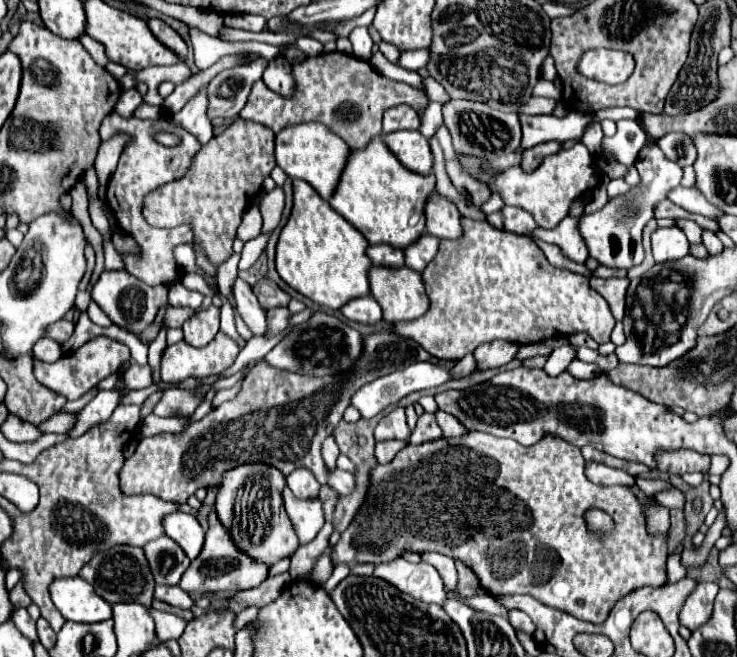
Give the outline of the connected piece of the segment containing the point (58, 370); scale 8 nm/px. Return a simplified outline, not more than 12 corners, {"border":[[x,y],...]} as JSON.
{"border":[[95,337],[55,363],[35,361],[47,389],[75,401],[115,373],[129,349]]}

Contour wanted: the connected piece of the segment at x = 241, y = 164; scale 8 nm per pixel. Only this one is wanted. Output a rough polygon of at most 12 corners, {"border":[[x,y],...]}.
{"border":[[237,117],[191,171],[147,195],[217,268],[275,167],[275,133]]}

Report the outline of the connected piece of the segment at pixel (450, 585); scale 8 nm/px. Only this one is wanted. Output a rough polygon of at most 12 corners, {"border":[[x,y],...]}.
{"border":[[421,553],[439,571],[447,593],[457,593],[455,561],[439,553]]}

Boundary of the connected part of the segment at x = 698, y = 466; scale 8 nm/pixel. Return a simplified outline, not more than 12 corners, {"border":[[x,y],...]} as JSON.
{"border":[[661,451],[659,471],[707,473],[709,457],[697,451]]}

